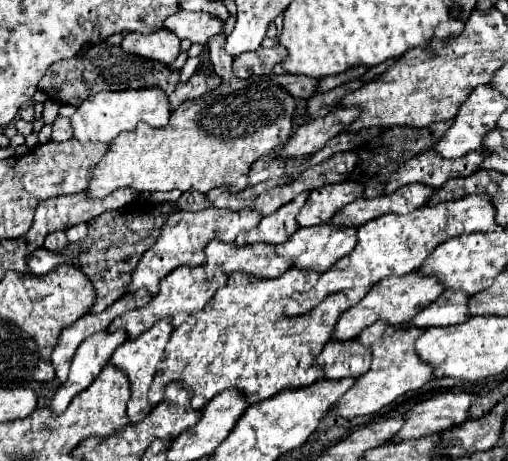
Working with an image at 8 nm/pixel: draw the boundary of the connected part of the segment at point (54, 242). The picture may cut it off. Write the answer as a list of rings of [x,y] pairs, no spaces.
[[[54,231],[44,241],[44,247],[50,251],[62,251],[66,245],[68,245],[68,239],[66,239],[64,231]]]

